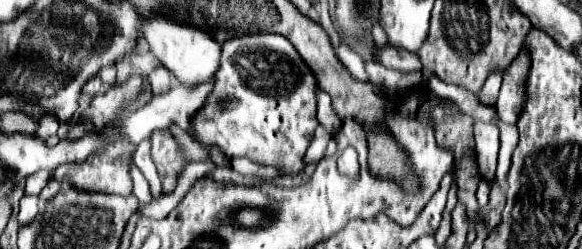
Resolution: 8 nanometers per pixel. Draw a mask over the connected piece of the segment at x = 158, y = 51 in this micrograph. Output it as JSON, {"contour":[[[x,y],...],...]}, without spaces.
{"contour":[[[141,16],[141,36],[147,40],[149,50],[161,60],[163,66],[181,82],[187,86],[197,86],[199,82],[207,82],[217,70],[219,70],[219,58],[221,58],[221,44],[207,32],[179,24],[173,18],[165,16]]]}

